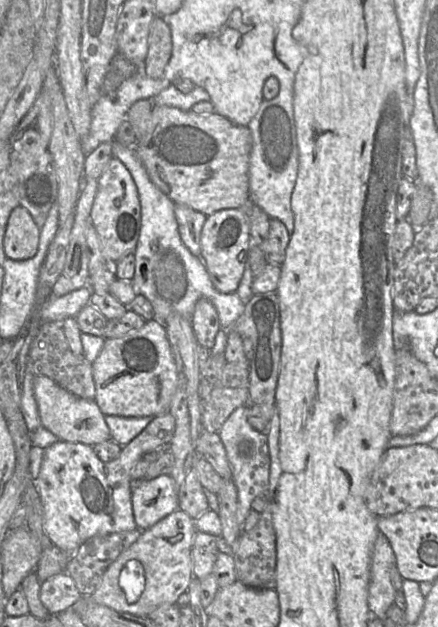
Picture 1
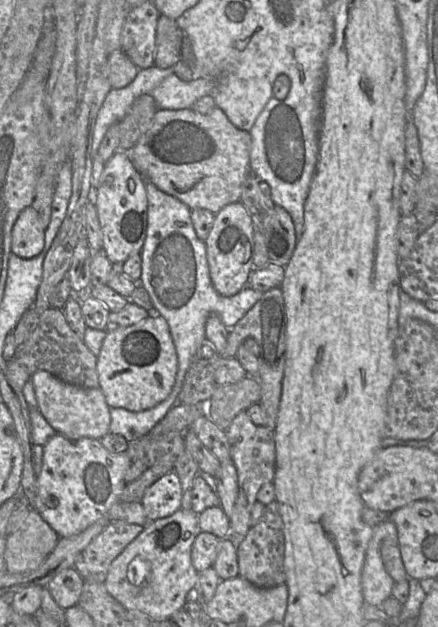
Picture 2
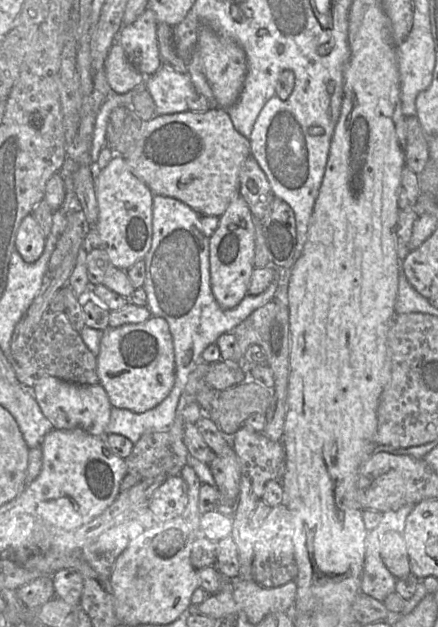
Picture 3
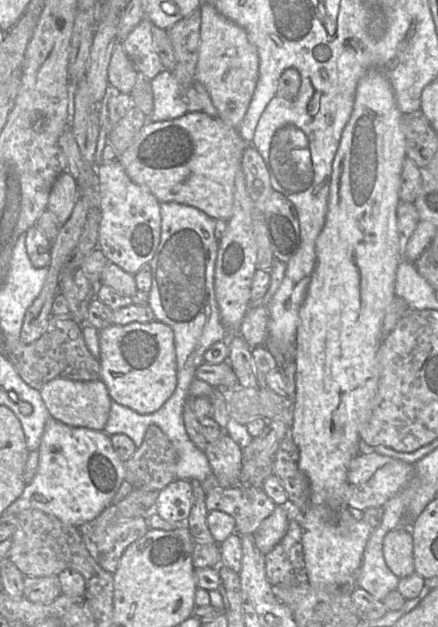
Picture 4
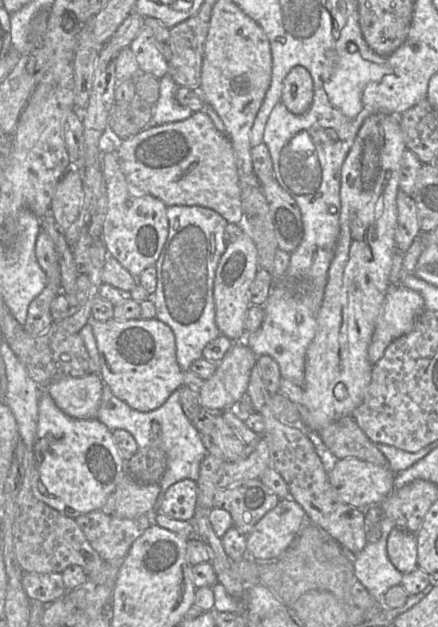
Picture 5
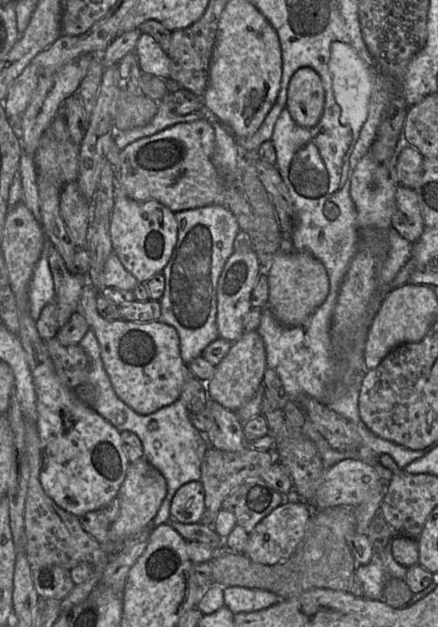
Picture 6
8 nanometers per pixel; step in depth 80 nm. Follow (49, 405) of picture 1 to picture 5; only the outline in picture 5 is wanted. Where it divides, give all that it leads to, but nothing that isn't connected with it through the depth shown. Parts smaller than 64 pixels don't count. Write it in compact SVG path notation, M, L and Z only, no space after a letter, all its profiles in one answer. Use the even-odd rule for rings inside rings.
M98 374L61 379L46 388L56 406L75 419L96 418L104 382Z

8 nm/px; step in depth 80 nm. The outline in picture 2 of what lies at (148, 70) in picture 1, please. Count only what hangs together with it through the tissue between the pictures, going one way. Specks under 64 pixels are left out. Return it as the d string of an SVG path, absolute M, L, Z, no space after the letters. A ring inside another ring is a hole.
M160 14L155 37L154 66L168 68L181 59L182 32L175 20Z

